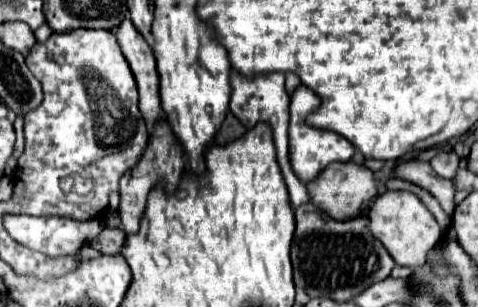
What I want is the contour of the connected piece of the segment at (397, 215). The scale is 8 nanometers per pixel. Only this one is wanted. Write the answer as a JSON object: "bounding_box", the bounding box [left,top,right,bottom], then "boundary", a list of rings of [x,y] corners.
{"bounding_box":[369,190,441,266],"boundary":[[[387,190],[373,202],[369,210],[371,232],[375,238],[383,242],[387,252],[395,258],[399,266],[415,266],[415,262],[423,262],[435,242],[441,240],[441,228],[433,214],[425,208],[425,204],[413,194],[405,190]]]}

